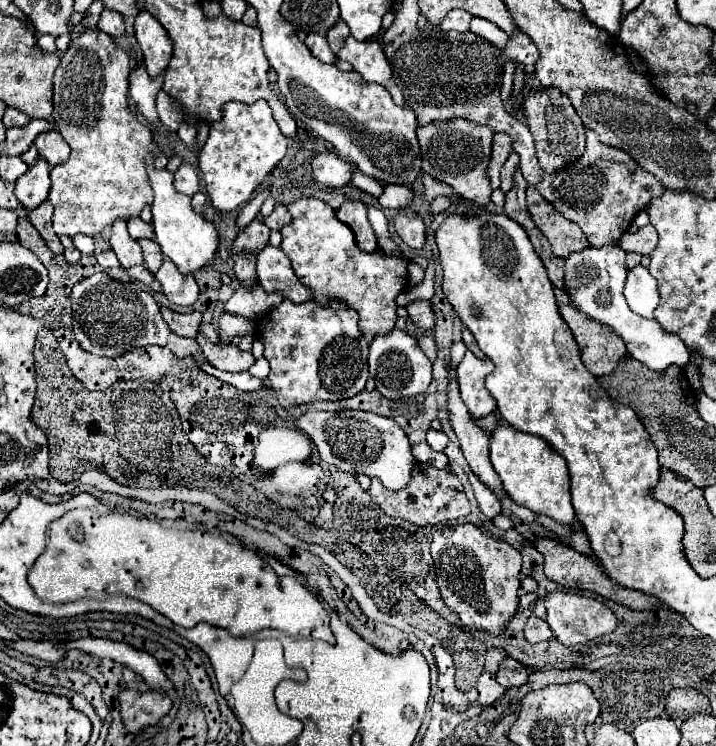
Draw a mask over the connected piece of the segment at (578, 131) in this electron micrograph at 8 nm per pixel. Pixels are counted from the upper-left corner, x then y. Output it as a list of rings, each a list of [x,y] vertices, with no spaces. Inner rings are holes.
[[[532,89],[524,97],[524,115],[528,129],[536,141],[540,167],[546,173],[556,173],[582,157],[586,145],[586,129],[582,125],[582,119],[574,111],[570,99],[564,93],[560,93],[558,89],[540,89],[540,91]]]

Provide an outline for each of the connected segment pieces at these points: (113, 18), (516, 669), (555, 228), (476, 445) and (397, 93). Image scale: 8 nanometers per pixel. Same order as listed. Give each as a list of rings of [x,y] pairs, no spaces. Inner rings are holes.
[[[104,9],[102,15],[100,15],[100,21],[98,21],[98,29],[108,33],[110,37],[114,39],[120,39],[124,35],[124,21],[122,21],[122,15],[118,11],[108,11]]]
[[[506,657],[500,663],[500,671],[498,671],[498,683],[504,687],[512,687],[512,685],[524,685],[528,683],[528,671],[526,665],[522,665],[520,661]]]
[[[530,185],[526,195],[528,195],[528,211],[536,227],[548,237],[554,255],[568,257],[570,253],[576,253],[588,247],[588,241],[582,229],[576,223],[564,219],[546,199],[542,199],[536,187]]]
[[[448,361],[448,399],[446,399],[446,407],[448,407],[448,421],[460,441],[460,449],[464,451],[464,457],[470,465],[470,469],[478,475],[478,479],[498,497],[504,497],[506,493],[502,491],[502,483],[496,475],[496,471],[492,469],[490,463],[490,453],[488,453],[488,443],[490,437],[486,431],[482,431],[474,421],[472,415],[468,413],[464,401],[460,399],[460,391],[458,391],[458,379],[456,379],[456,369],[454,365]]]
[[[346,39],[344,47],[338,51],[336,57],[350,61],[352,69],[358,71],[362,75],[362,79],[366,79],[368,83],[378,83],[378,85],[386,87],[390,91],[390,95],[394,97],[394,103],[404,105],[402,91],[398,89],[398,85],[392,79],[390,63],[378,41]]]

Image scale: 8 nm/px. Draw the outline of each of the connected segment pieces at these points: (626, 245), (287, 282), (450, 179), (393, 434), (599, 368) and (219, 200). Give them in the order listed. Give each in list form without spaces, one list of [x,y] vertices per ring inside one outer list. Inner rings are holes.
[[[652,225],[638,229],[638,233],[624,233],[620,247],[624,251],[634,251],[640,255],[650,255],[656,249],[658,243],[658,233]]]
[[[266,245],[258,253],[256,273],[258,273],[260,285],[268,293],[280,291],[286,299],[290,299],[294,303],[304,303],[304,301],[312,299],[312,291],[300,283],[294,269],[290,267],[290,259],[278,247]]]
[[[468,119],[436,121],[418,127],[418,143],[422,149],[422,171],[450,185],[458,197],[474,201],[480,207],[486,207],[492,195],[492,187],[486,175],[492,151],[492,135],[494,131],[490,127],[482,127]]]
[[[340,409],[340,411],[310,411],[298,417],[294,423],[296,429],[304,431],[312,439],[322,461],[332,459],[324,463],[334,465],[338,469],[354,469],[352,459],[370,459],[372,477],[378,477],[386,487],[404,489],[406,483],[410,481],[410,473],[412,467],[416,465],[416,459],[412,459],[408,437],[392,419],[386,419],[370,411]],[[338,461],[344,461],[344,465],[340,465]]]
[[[570,303],[558,305],[558,311],[574,333],[586,369],[596,377],[612,373],[618,361],[628,353],[622,337],[612,331],[612,327],[588,319],[588,315],[576,311]]]
[[[262,99],[248,105],[248,103],[226,103],[222,109],[222,121],[220,123],[212,123],[210,125],[210,135],[208,141],[204,143],[204,147],[198,153],[198,165],[200,171],[204,175],[206,181],[206,191],[210,195],[212,205],[222,211],[222,213],[230,213],[236,207],[240,207],[242,203],[246,203],[250,199],[250,195],[256,191],[256,187],[264,181],[264,177],[284,159],[286,155],[286,137],[282,135],[282,131],[278,129],[276,121],[268,103]]]

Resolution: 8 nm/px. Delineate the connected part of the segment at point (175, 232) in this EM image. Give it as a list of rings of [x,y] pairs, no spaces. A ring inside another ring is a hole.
[[[148,155],[146,171],[154,189],[154,201],[152,201],[152,225],[156,233],[156,241],[162,247],[162,253],[174,261],[174,265],[184,273],[194,273],[208,265],[214,259],[216,247],[218,247],[218,233],[210,221],[206,221],[202,215],[194,213],[190,207],[190,197],[184,193],[178,193],[174,189],[174,175],[166,169],[154,167],[154,157]]]

